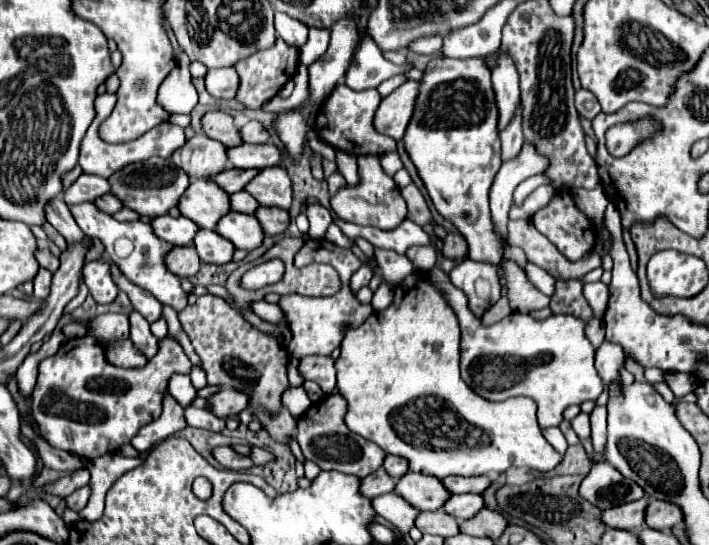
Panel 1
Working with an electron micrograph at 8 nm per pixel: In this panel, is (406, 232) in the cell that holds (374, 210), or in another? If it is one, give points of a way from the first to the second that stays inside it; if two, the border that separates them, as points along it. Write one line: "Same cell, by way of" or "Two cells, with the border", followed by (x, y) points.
Two cells, with the border (339, 218), (343, 219), (343, 221), (356, 223), (360, 226), (376, 227), (377, 229), (382, 230), (396, 229), (406, 218)

